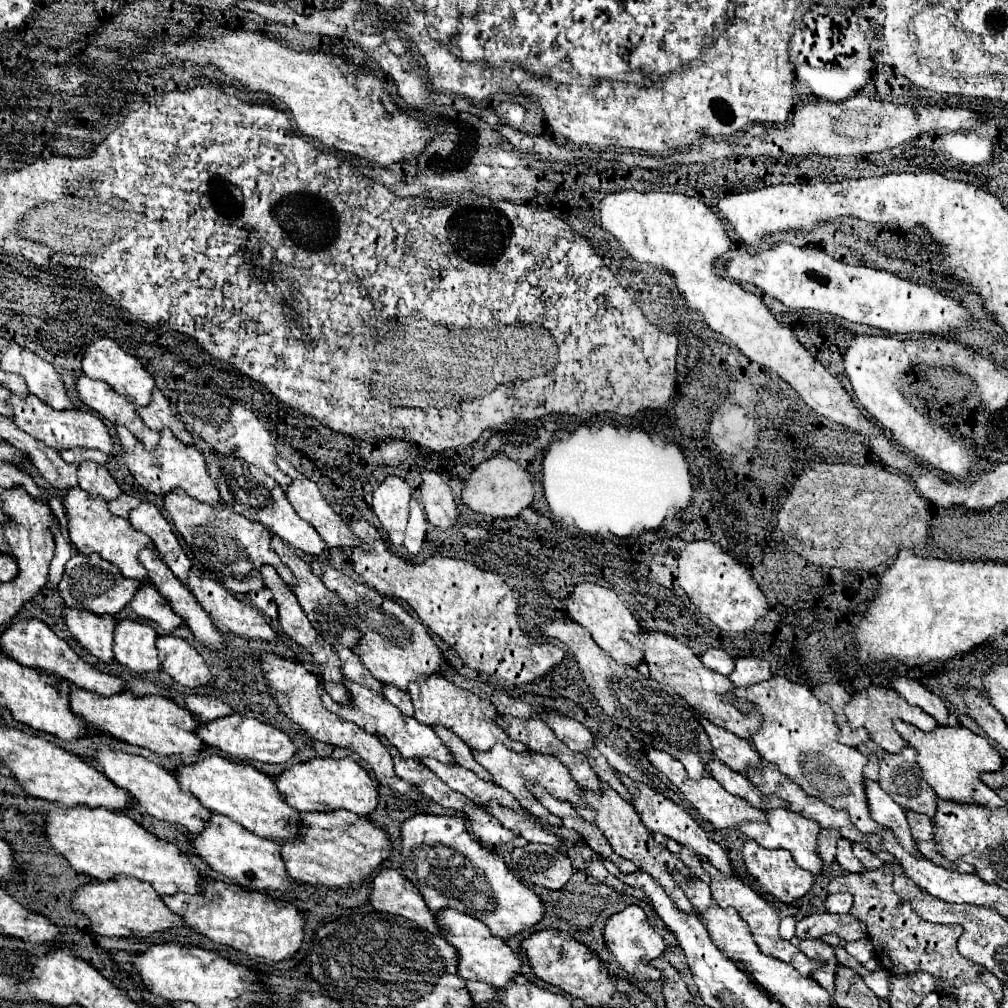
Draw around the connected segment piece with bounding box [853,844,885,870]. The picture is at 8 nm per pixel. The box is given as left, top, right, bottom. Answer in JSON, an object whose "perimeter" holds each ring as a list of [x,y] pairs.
{"perimeter":[[[853,844],[853,854],[863,862],[863,866],[865,868],[869,868],[869,870],[877,870],[879,866],[883,866],[885,862],[883,860],[879,860],[869,848],[865,848],[863,844]]]}

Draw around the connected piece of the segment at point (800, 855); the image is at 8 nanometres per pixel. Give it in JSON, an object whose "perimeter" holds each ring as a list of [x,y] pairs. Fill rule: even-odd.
{"perimeter":[[[777,808],[777,810],[769,810],[767,812],[767,822],[745,822],[741,824],[741,832],[755,840],[761,848],[785,848],[791,852],[793,860],[807,872],[811,872],[811,876],[819,876],[823,872],[823,860],[817,852],[817,836],[821,832],[819,824],[815,824],[815,820],[809,820],[805,816],[801,816],[799,812],[791,812],[785,808]]]}

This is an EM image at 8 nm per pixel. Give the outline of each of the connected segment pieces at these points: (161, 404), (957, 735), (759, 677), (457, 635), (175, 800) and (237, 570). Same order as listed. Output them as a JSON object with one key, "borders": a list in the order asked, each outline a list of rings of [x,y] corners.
{"borders":[[[[155,390],[153,392],[153,402],[149,406],[143,406],[143,408],[137,408],[141,420],[155,432],[163,432],[165,428],[171,430],[183,444],[187,446],[193,446],[193,436],[189,434],[189,430],[185,428],[183,422],[177,420],[177,416],[173,414],[171,406],[169,406],[169,400],[163,396],[161,390]]],[[[895,722],[895,730],[903,736],[903,740],[917,750],[917,762],[923,770],[927,784],[937,792],[939,798],[951,800],[957,804],[979,804],[987,808],[1005,808],[1007,802],[997,796],[987,784],[983,784],[983,772],[995,772],[1003,768],[1003,758],[999,752],[987,742],[987,738],[973,734],[965,726],[939,726],[935,732],[923,732],[913,724]]],[[[739,658],[735,662],[735,670],[731,672],[729,680],[737,686],[737,688],[749,688],[753,684],[765,682],[771,678],[771,668],[769,662],[761,660],[761,658]]],[[[355,522],[351,528],[355,536],[363,538],[369,546],[369,552],[363,548],[353,550],[351,560],[355,572],[379,594],[405,600],[427,628],[457,650],[469,668],[523,686],[545,678],[563,662],[565,652],[561,648],[529,640],[529,634],[523,632],[517,596],[499,574],[441,554],[421,564],[411,564],[389,552],[385,544],[381,544],[379,532],[367,522]]],[[[97,746],[97,748],[93,748],[93,762],[107,774],[107,778],[111,782],[115,782],[119,788],[127,790],[129,796],[139,804],[139,808],[143,812],[147,812],[149,816],[153,816],[157,820],[167,820],[171,824],[185,826],[189,832],[197,834],[203,830],[207,818],[211,816],[211,810],[203,808],[201,802],[195,800],[193,794],[181,792],[179,782],[175,780],[175,776],[171,772],[167,772],[165,768],[161,768],[155,762],[149,762],[143,756],[113,750],[109,746]]],[[[179,490],[165,496],[165,508],[177,532],[185,538],[189,560],[205,576],[211,576],[211,580],[223,584],[223,588],[227,588],[233,594],[265,590],[263,576],[259,576],[259,568],[263,568],[263,564],[281,560],[271,548],[271,534],[263,524],[239,516],[233,508],[225,504],[219,508],[211,508],[209,504],[203,504],[187,496],[187,492]]]]}

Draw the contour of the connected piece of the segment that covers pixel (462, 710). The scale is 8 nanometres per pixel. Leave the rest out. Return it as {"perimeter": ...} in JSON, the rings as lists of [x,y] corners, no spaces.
{"perimeter":[[[431,676],[427,680],[411,682],[409,684],[409,694],[411,694],[413,706],[415,706],[415,720],[419,720],[427,726],[443,724],[445,728],[451,728],[451,732],[455,732],[465,744],[469,744],[469,748],[473,748],[477,752],[487,752],[499,742],[505,744],[507,748],[519,752],[519,754],[529,754],[531,752],[527,748],[527,744],[511,740],[507,736],[507,732],[497,724],[499,712],[497,712],[497,708],[493,706],[491,700],[475,696],[471,690],[459,688],[457,684],[453,684],[451,680],[447,680],[443,676]]]}

